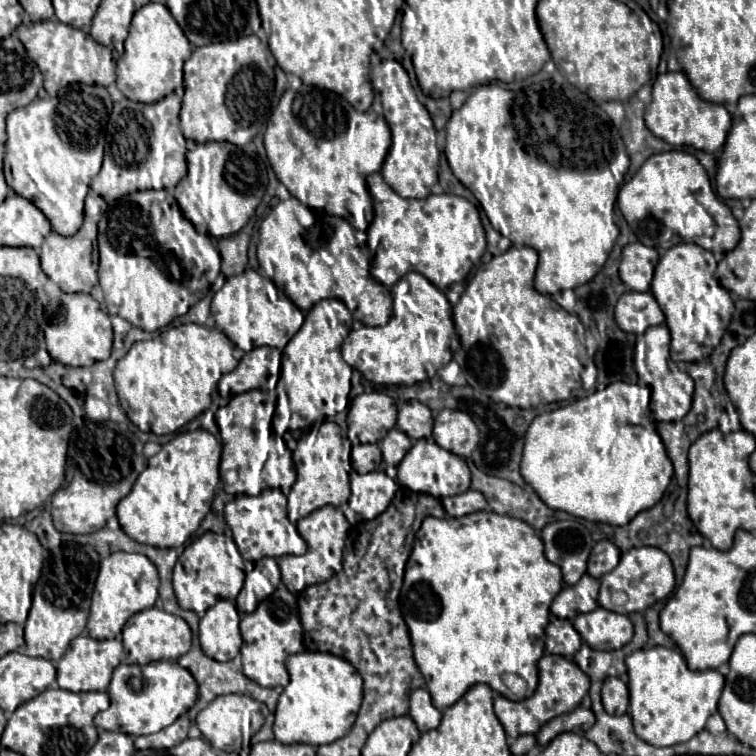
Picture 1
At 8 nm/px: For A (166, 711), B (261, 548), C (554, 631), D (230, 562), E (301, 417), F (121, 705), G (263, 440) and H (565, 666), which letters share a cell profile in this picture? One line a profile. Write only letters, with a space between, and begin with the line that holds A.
A F
B
C
D
E
G
H

